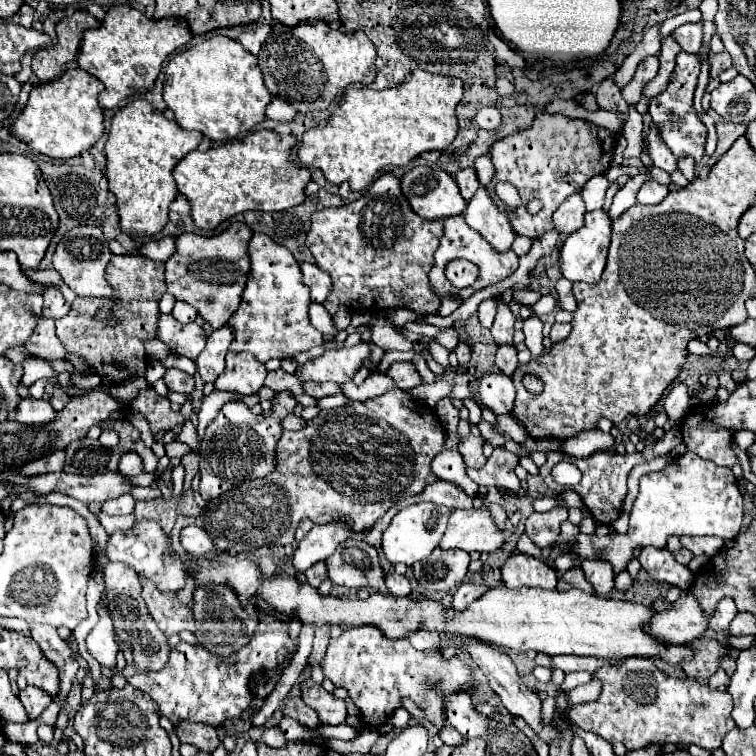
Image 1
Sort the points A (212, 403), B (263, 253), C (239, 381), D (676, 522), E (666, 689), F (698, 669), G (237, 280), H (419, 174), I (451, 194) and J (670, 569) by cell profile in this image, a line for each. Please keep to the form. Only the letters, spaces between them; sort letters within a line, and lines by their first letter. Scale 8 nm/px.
A
B
C
D
E
F
G
H I
J

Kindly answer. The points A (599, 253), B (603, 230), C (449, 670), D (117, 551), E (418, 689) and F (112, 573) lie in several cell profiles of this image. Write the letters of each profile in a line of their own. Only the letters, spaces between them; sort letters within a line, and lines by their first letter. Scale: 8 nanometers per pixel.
A B
C E
D
F

